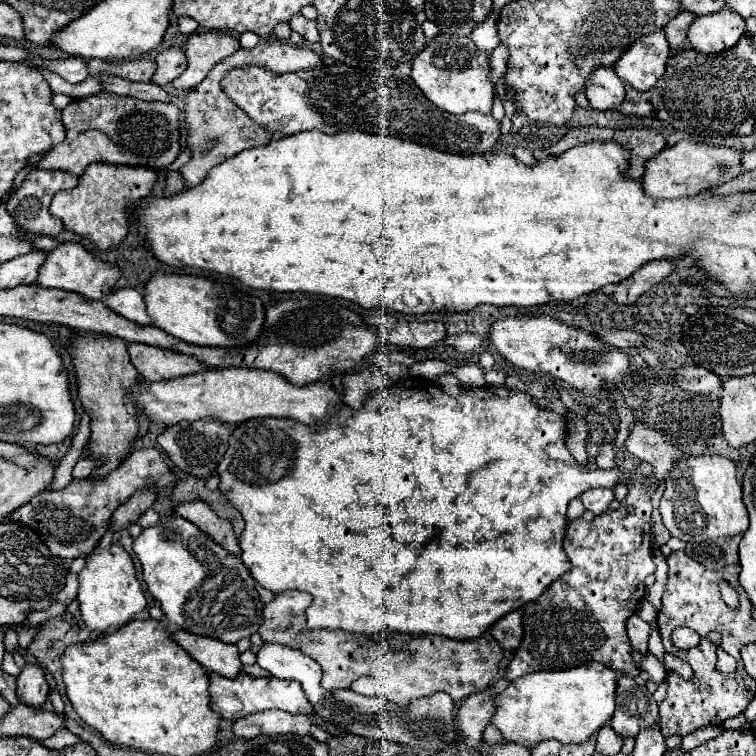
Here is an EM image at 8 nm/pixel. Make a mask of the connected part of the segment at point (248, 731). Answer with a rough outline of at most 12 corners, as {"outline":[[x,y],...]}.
{"outline":[[282,710],[232,722],[236,738],[310,734],[312,716]]}

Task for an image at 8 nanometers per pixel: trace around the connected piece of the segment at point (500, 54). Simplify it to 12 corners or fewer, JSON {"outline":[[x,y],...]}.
{"outline":[[504,44],[492,52],[492,80],[496,82],[508,64]]}

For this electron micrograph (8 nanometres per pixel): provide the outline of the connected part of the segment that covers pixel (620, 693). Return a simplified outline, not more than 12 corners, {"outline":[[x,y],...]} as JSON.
{"outline":[[620,676],[610,726],[636,736],[658,724],[658,704],[630,676]]}

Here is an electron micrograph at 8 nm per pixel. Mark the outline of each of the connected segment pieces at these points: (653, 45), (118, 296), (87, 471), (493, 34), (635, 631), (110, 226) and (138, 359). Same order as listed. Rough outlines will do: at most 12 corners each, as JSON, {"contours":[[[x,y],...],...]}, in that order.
{"contours":[[[662,32],[640,36],[614,70],[646,92],[664,74],[670,44]],[[118,288],[106,306],[140,326],[152,326],[144,298],[134,288]],[[80,458],[74,466],[76,478],[88,478],[102,460]],[[498,14],[476,24],[470,38],[480,50],[492,52],[498,40]],[[638,616],[628,618],[628,636],[636,652],[648,652],[650,626]],[[94,162],[50,212],[108,250],[126,238],[152,168]],[[128,344],[144,380],[170,380],[208,366],[186,354]]]}

